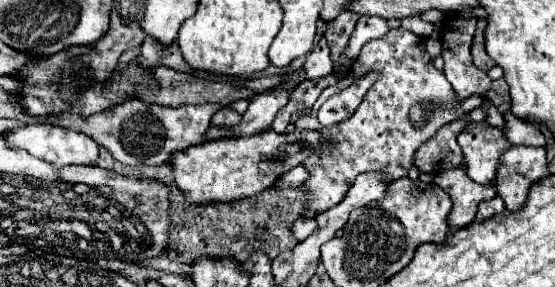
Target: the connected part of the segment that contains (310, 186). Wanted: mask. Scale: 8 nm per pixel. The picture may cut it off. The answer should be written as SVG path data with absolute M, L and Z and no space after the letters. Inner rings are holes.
M397 28L377 40L369 40L361 48L361 54L355 60L351 72L335 86L329 86L323 90L323 94L317 98L317 102L311 108L313 110L311 116L299 118L295 122L295 130L315 130L321 134L323 142L329 142L329 144L321 144L317 154L313 154L301 162L303 168L309 170L309 178L303 182L303 188L305 188L303 216L315 218L317 214L321 214L321 212L333 208L337 202L341 202L341 198L347 194L349 186L353 186L357 174L379 170L391 182L399 180L401 176L407 176L409 168L413 166L413 154L419 150L421 144L425 144L429 138L433 138L433 134L437 134L437 130L441 126L461 118L463 114L467 114L479 106L481 106L479 102L467 102L461 106L453 104L451 84L447 82L445 74L433 66L433 58L425 50L425 40L419 38L417 34ZM369 72L377 72L379 78L367 90L357 112L351 118L347 118L345 122L331 126L329 130L323 128L317 120L317 112L319 112L321 104L327 98L331 98L333 94L351 86L361 76L367 76ZM433 100L443 102L439 106L437 114L433 114L433 120L429 120L427 126L423 126L421 130L413 128L411 120L409 120L411 106L417 102L433 102Z

